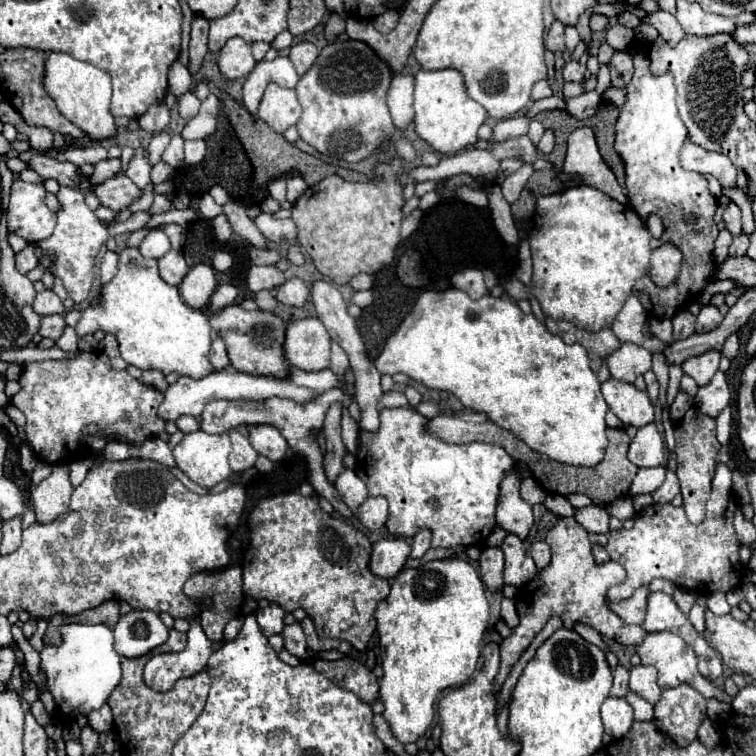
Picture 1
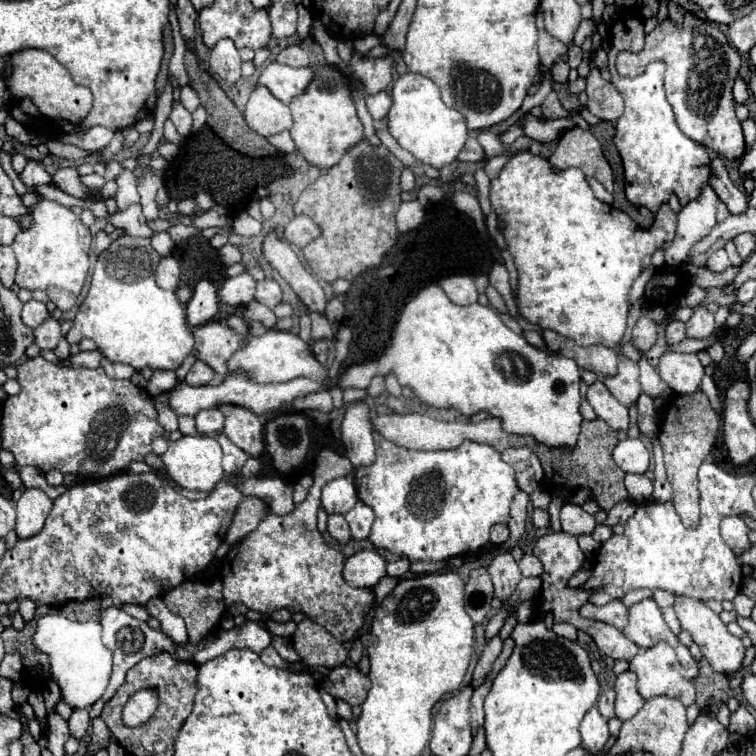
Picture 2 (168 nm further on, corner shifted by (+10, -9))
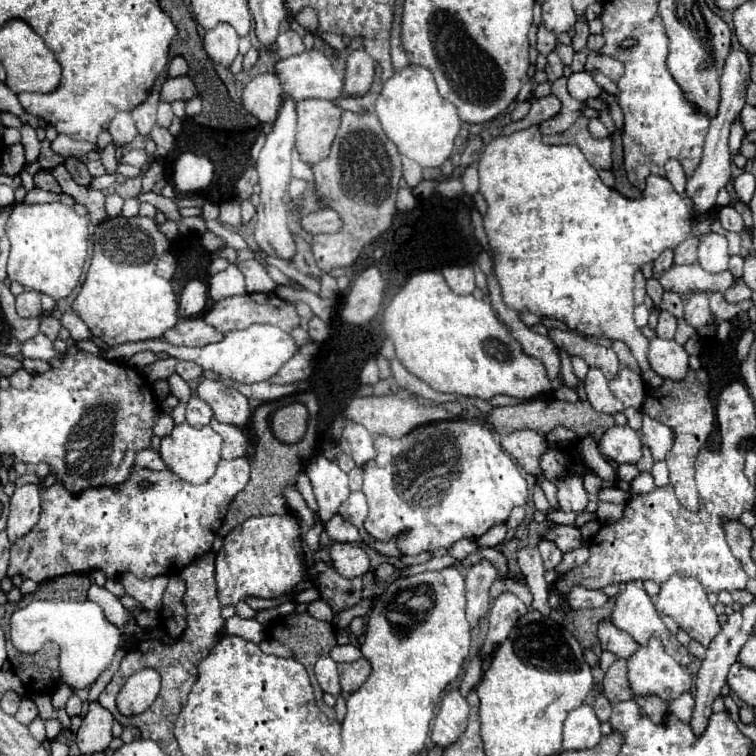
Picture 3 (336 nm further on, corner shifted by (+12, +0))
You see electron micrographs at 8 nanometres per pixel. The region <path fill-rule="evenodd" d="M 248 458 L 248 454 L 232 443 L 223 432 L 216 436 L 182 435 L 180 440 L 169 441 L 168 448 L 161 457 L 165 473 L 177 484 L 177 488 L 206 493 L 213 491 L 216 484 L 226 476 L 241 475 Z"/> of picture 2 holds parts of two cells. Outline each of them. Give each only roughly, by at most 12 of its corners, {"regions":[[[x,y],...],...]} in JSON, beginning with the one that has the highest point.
{"regions":[[[223,432],[216,439],[225,475],[241,475],[248,454]],[[182,435],[161,459],[177,488],[208,493],[226,477],[216,436]]]}

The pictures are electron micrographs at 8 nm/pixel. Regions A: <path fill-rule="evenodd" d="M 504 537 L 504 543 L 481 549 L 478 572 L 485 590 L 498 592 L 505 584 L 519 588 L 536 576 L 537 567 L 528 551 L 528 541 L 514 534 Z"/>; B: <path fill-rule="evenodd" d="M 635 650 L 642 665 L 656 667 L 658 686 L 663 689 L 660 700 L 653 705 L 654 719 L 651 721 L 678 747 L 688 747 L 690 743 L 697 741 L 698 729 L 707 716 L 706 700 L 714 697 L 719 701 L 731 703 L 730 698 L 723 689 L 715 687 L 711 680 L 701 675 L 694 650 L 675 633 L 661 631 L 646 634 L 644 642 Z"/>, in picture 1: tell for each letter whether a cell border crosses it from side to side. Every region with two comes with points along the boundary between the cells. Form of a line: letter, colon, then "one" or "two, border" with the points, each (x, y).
A: two, border (498, 544), (503, 553), (502, 577), (505, 583)
B: two, border (663, 690), (666, 687), (686, 683), (707, 699)

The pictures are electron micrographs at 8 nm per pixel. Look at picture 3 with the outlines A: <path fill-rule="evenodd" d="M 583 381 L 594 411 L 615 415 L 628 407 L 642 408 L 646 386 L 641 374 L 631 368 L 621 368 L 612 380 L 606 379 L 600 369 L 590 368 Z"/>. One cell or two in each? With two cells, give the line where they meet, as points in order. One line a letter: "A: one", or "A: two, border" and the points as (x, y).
A: two, border (609, 380), (609, 389), (625, 407)

